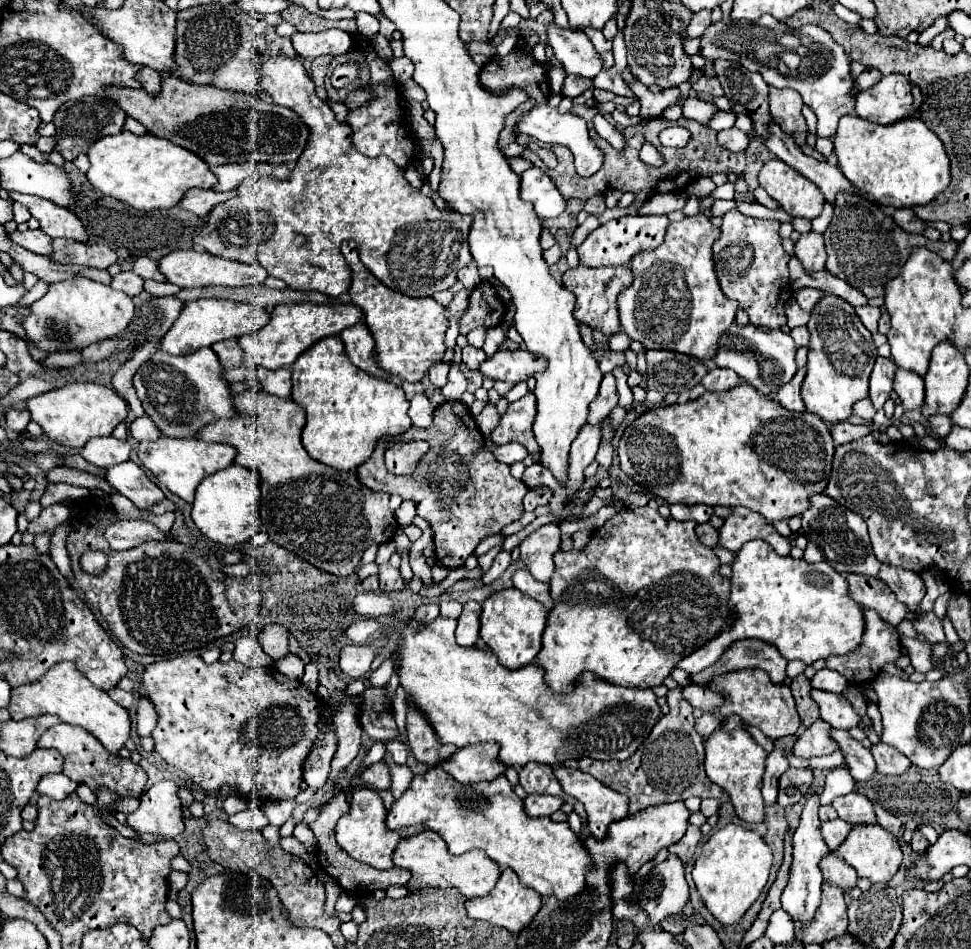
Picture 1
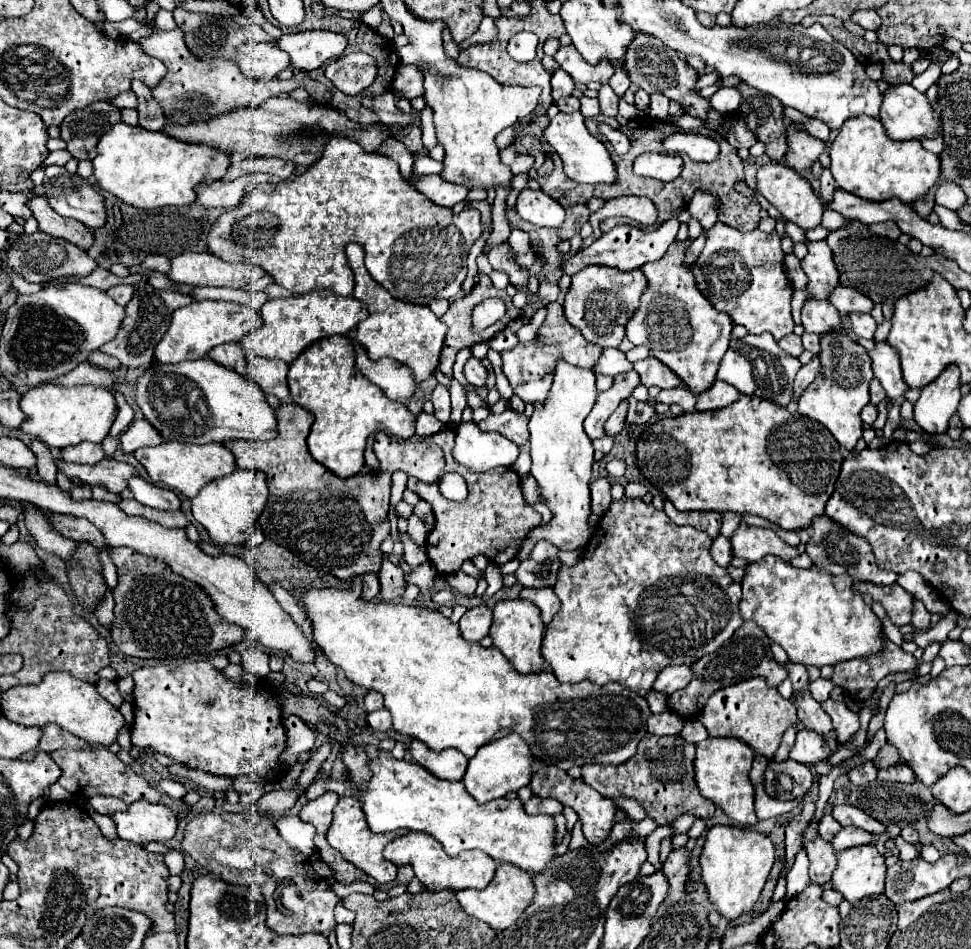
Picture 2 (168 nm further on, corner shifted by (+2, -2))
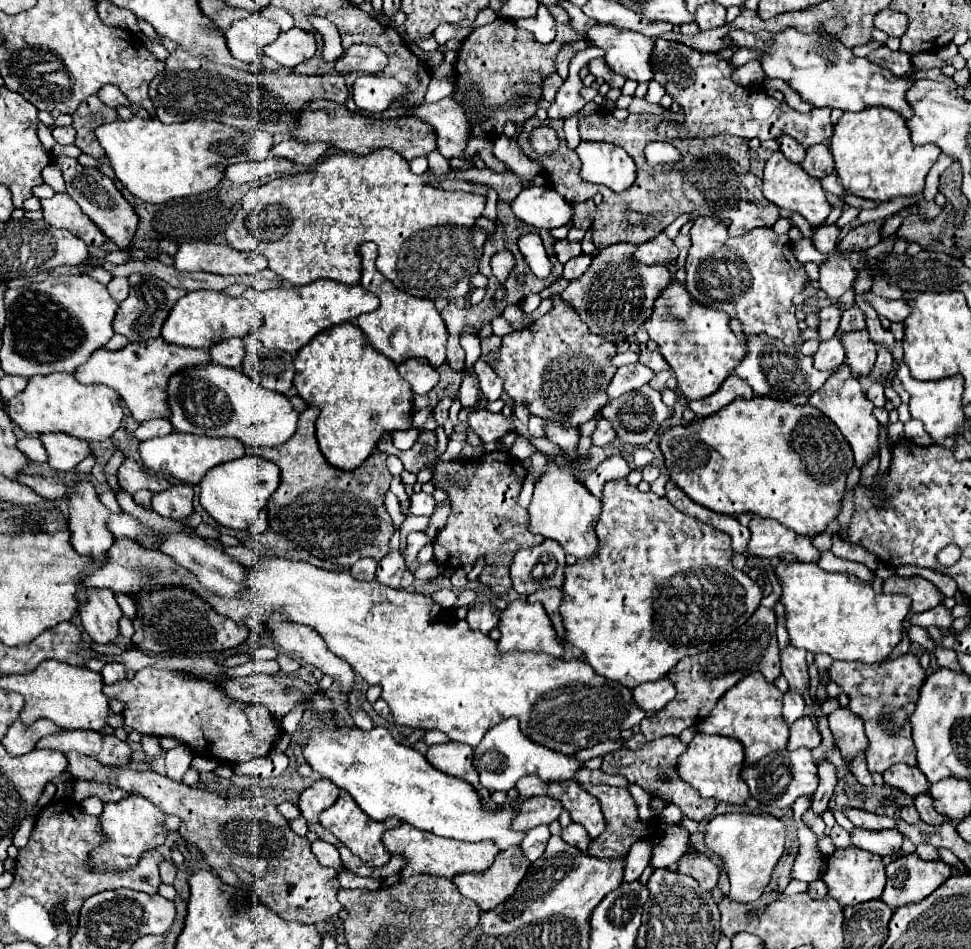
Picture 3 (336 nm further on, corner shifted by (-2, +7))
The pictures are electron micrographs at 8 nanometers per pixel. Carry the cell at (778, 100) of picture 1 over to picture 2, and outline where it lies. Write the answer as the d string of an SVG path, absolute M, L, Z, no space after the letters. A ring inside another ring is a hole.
M787 124L785 162L789 168L793 168L793 170L809 168L823 150L825 150L825 142L809 136L805 130L797 130L795 126Z

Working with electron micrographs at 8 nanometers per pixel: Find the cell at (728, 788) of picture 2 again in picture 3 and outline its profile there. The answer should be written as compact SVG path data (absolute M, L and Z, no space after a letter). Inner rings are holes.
M697 733L693 741L687 745L685 753L677 759L677 773L681 775L683 781L693 785L693 789L697 789L701 797L741 805L749 799L749 789L745 787L739 775L743 769L743 757L745 753L741 743L737 743L737 739L729 739L723 735Z

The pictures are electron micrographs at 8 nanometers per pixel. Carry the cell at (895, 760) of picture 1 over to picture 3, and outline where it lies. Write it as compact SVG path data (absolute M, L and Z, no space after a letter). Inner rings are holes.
M903 763L885 771L883 779L889 787L899 789L909 797L929 791L929 781L925 779L925 775L917 767L903 767Z

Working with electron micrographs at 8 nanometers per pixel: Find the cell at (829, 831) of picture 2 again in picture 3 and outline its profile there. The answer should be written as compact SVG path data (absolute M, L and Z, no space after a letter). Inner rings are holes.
M835 825L831 829L829 837L831 837L831 841L833 841L835 847L849 847L851 845L851 835L843 827L839 827L839 825Z

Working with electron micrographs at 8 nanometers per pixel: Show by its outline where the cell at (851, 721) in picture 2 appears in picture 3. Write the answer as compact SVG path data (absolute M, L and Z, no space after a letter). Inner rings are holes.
M839 707L829 715L829 729L833 733L835 745L841 751L843 765L849 769L849 763L859 755L865 753L869 747L869 741L865 737L865 729L861 727L861 719L857 715L849 715L845 707ZM849 745L849 747L845 747Z

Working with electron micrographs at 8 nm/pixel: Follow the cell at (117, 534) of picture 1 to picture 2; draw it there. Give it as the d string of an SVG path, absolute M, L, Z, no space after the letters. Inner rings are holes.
M55 514L53 518L49 518L49 522L53 524L53 528L57 532L61 532L65 538L71 538L75 542L89 542L99 550L107 548L107 540L103 536L103 532L89 520L85 518L77 518L77 516L61 516Z

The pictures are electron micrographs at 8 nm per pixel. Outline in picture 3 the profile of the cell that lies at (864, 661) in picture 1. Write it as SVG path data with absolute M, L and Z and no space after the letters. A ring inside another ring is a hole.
M907 653L901 655L899 659L875 665L833 661L829 667L829 677L843 689L843 693L847 693L849 697L847 709L863 719L865 733L869 739L867 769L871 773L883 775L889 767L897 763L905 763L911 767L917 765L917 751L911 737L909 717L915 711L919 689L927 677L925 669L919 665L919 657Z

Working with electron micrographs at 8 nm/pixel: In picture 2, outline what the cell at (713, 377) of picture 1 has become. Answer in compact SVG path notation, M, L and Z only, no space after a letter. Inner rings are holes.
M715 380L711 388L707 388L705 392L701 392L697 396L697 410L705 412L705 410L717 410L717 408L725 408L729 404L733 404L739 398L737 388L733 388L731 384L725 384L723 380Z

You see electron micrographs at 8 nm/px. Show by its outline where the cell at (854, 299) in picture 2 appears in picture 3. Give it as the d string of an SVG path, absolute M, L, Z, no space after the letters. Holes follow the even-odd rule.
M867 293L867 301L877 309L877 313L879 313L881 317L887 317L887 319L893 321L893 323L903 323L905 317L911 315L911 307L905 303L905 299L889 301L889 299L877 297L877 295L873 295L873 293Z

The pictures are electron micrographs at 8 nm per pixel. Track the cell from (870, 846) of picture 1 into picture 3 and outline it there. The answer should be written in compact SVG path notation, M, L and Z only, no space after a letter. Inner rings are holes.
M859 847L837 849L833 857L829 857L827 871L821 879L829 889L827 895L845 909L845 907L853 907L853 905L881 897L881 887L885 887L885 865L879 855L873 855Z

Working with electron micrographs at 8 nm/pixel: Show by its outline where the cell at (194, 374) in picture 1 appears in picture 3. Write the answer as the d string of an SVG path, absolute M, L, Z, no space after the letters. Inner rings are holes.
M209 363L207 367L185 369L179 375L173 375L169 379L167 391L169 391L169 405L171 405L169 421L179 433L193 433L203 437L235 437L241 443L257 449L257 447L283 445L287 439L293 437L297 429L299 413L287 401L287 397L283 393L269 391L259 383L253 383L253 379L249 379L243 371L237 371L237 369L225 369L215 363Z

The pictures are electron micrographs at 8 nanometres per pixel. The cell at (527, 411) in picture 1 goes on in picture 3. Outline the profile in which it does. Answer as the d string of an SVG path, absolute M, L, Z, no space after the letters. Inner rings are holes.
M473 409L469 413L469 427L481 437L483 443L499 441L505 433L509 433L509 423L503 413L491 413L487 409Z

